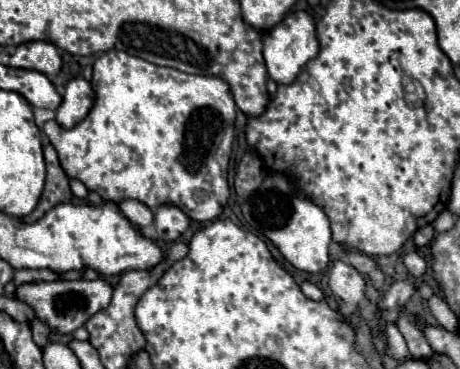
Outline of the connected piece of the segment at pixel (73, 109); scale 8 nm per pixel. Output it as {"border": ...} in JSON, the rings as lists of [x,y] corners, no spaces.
{"border":[[[76,77],[72,81],[68,81],[64,97],[62,97],[62,105],[56,109],[56,121],[70,129],[76,123],[80,123],[90,107],[94,103],[94,89],[92,85],[84,79],[84,77]]]}

